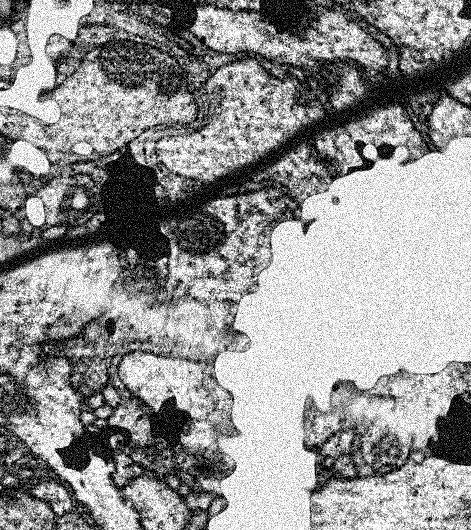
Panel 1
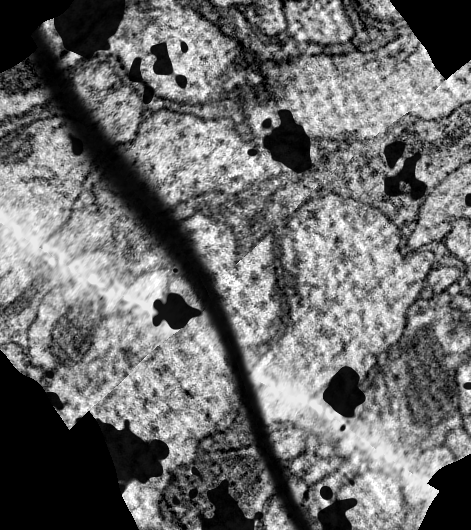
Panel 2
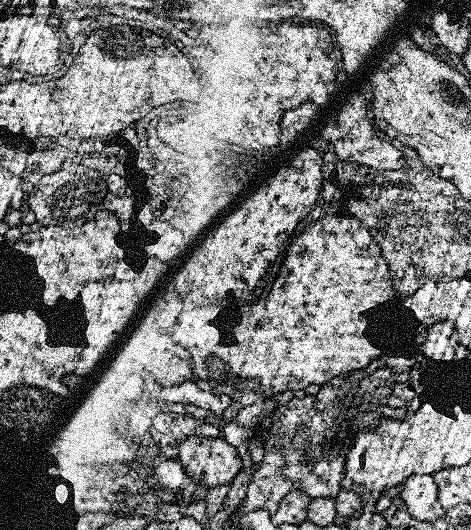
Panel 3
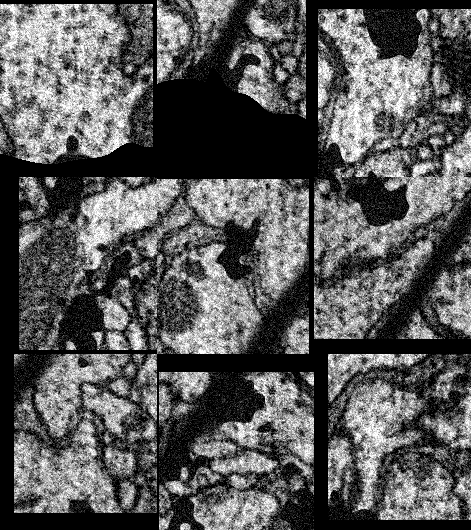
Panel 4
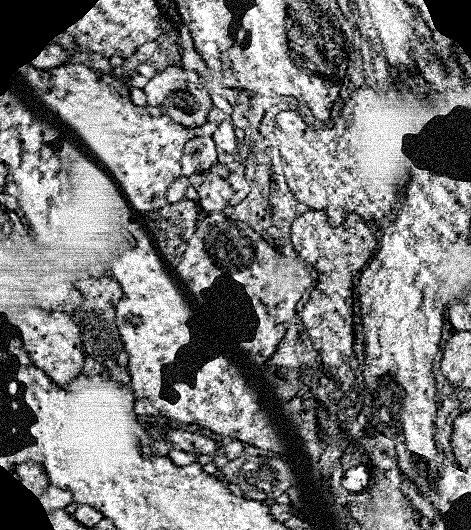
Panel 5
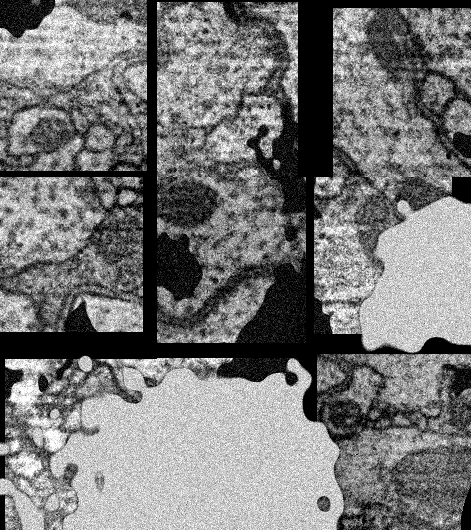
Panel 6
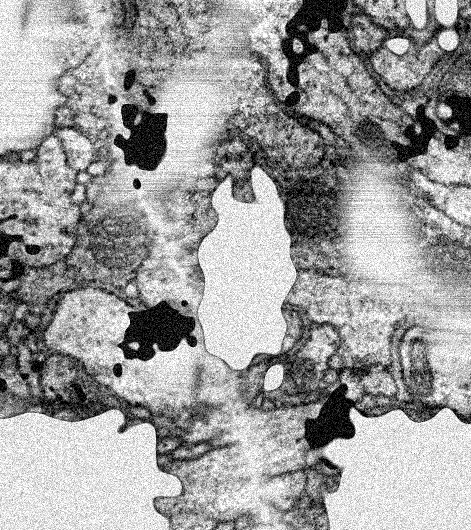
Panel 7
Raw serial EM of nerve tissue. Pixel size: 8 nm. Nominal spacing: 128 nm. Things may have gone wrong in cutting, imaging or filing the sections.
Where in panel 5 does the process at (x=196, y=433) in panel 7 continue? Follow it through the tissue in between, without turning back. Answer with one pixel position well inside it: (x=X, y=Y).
(x=191, y=443)

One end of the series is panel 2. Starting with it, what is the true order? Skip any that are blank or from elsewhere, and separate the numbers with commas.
2, 3, 4, 1, 6, 5, 7

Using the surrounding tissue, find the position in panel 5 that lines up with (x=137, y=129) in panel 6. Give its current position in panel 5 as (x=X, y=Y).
(x=252, y=158)

